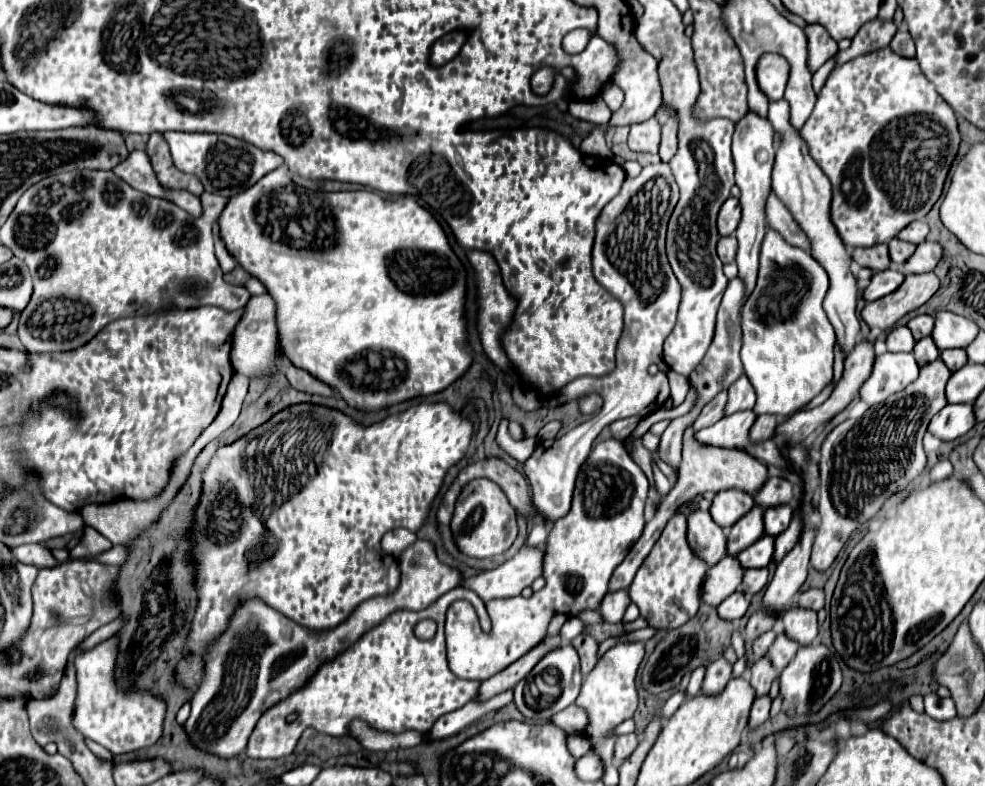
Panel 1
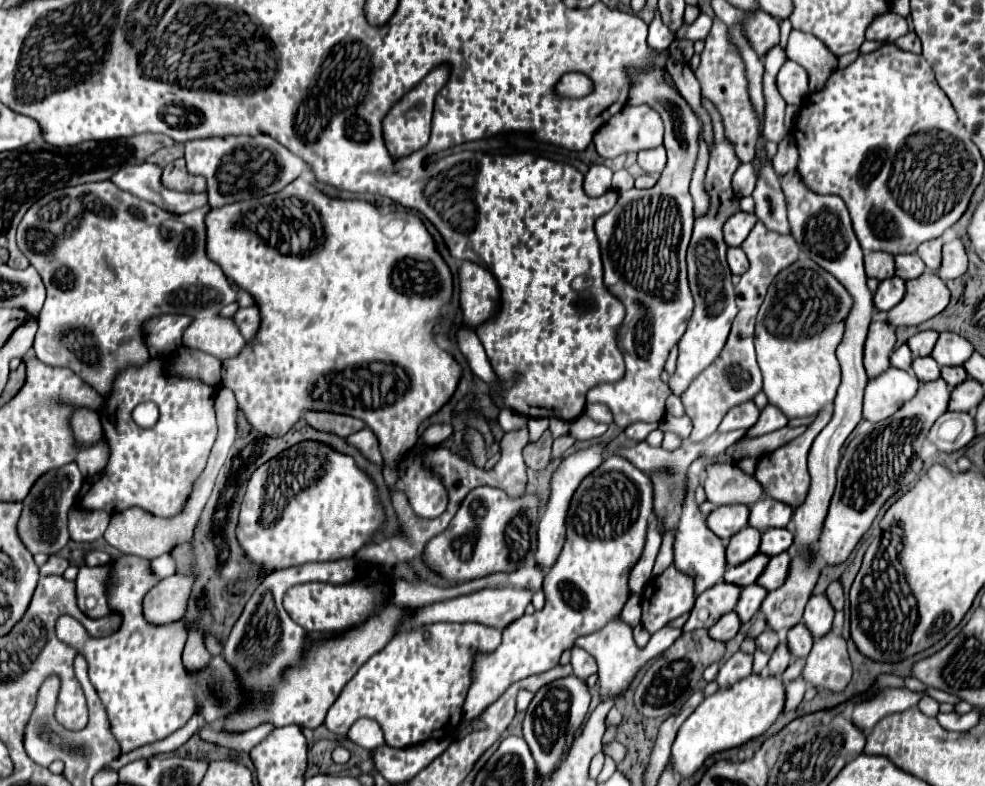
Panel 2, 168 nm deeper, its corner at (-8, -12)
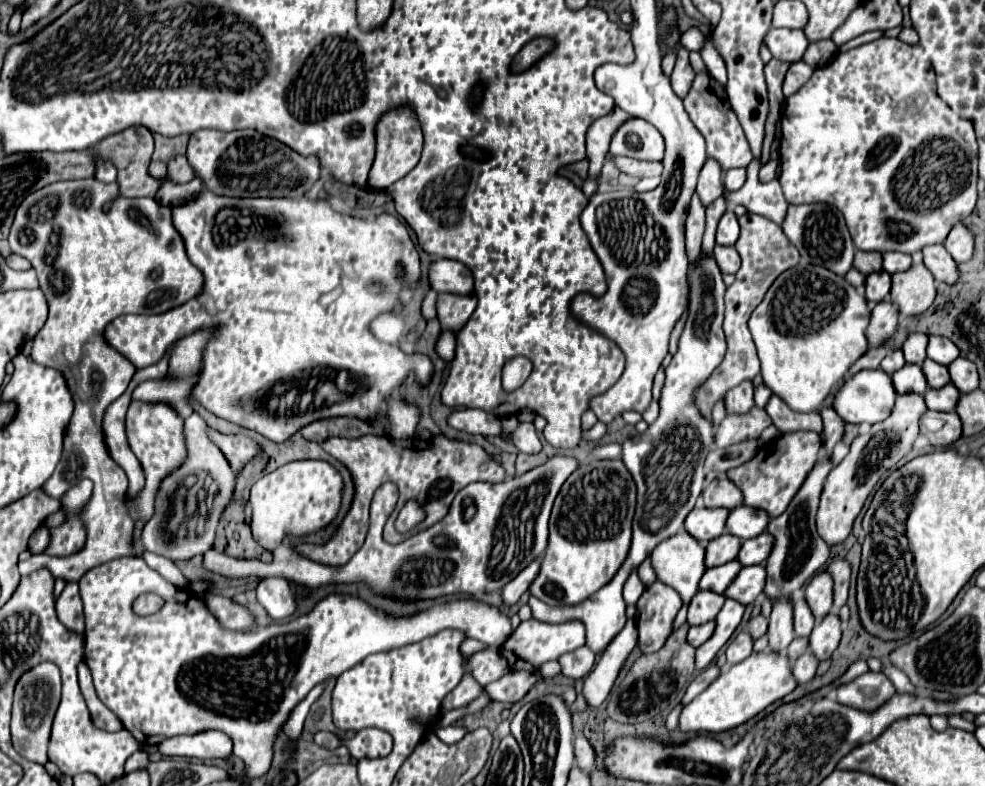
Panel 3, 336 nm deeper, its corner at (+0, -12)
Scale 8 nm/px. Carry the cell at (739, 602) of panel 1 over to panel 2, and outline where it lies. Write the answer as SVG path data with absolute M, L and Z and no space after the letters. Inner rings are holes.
M729 612L729 614L725 614L717 624L713 624L713 626L709 628L709 636L711 636L713 640L727 642L727 640L731 640L731 638L737 634L739 628L741 628L741 622L739 622L737 614L735 614L735 612Z

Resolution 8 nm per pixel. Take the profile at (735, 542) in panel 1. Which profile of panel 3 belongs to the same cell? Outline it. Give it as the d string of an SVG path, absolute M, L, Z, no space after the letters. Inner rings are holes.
M721 534L719 538L711 540L707 544L707 568L721 566L725 562L735 560L735 556L741 550L741 540L733 534Z

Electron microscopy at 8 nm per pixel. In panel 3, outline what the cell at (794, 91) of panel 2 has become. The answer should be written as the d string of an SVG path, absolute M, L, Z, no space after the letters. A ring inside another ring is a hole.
M805 62L791 64L787 74L785 74L785 80L783 80L783 94L785 94L785 98L795 94L809 78L811 78L811 66L809 64L805 64Z

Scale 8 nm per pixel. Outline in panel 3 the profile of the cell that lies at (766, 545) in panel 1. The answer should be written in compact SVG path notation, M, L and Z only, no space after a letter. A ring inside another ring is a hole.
M733 560L733 562L727 562L723 566L715 566L715 568L709 568L707 574L703 574L701 582L699 582L699 588L701 590L713 590L717 594L725 594L725 590L731 586L731 582L737 578L737 574L741 572L741 562Z

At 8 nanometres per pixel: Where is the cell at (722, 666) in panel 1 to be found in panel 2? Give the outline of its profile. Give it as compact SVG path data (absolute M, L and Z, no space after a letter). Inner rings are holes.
M737 650L719 670L717 682L719 688L727 688L731 684L735 684L737 680L745 678L751 674L751 666L753 666L753 654L747 654L743 650Z

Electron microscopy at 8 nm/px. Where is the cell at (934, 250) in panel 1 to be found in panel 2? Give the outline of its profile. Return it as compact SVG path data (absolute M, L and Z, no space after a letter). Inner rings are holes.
M953 238L951 242L947 242L947 244L943 246L943 264L941 264L941 268L937 270L937 274L939 274L939 278L941 278L943 282L953 280L953 278L965 274L967 262L969 262L969 260L967 260L967 252L965 252L963 242L961 242L959 238Z

